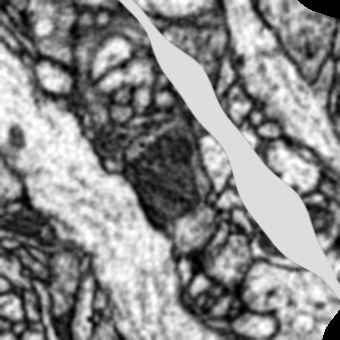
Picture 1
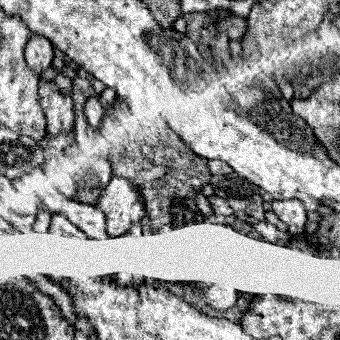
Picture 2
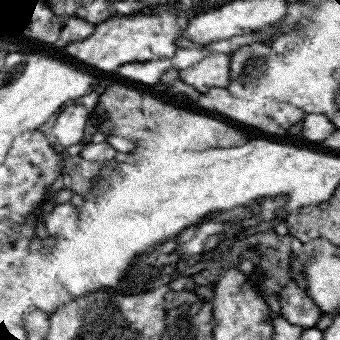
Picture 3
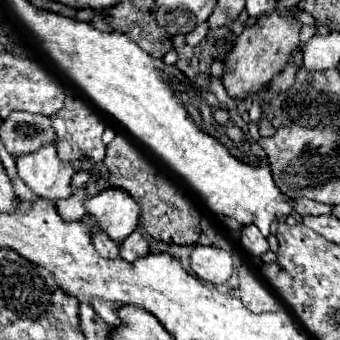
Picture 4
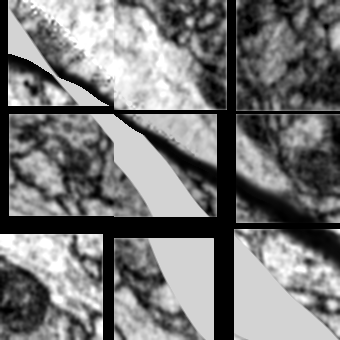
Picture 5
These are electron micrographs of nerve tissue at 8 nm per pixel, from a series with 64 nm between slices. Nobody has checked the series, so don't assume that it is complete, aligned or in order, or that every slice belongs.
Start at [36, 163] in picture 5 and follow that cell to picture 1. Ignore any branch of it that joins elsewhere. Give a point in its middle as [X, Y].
[298, 175]

